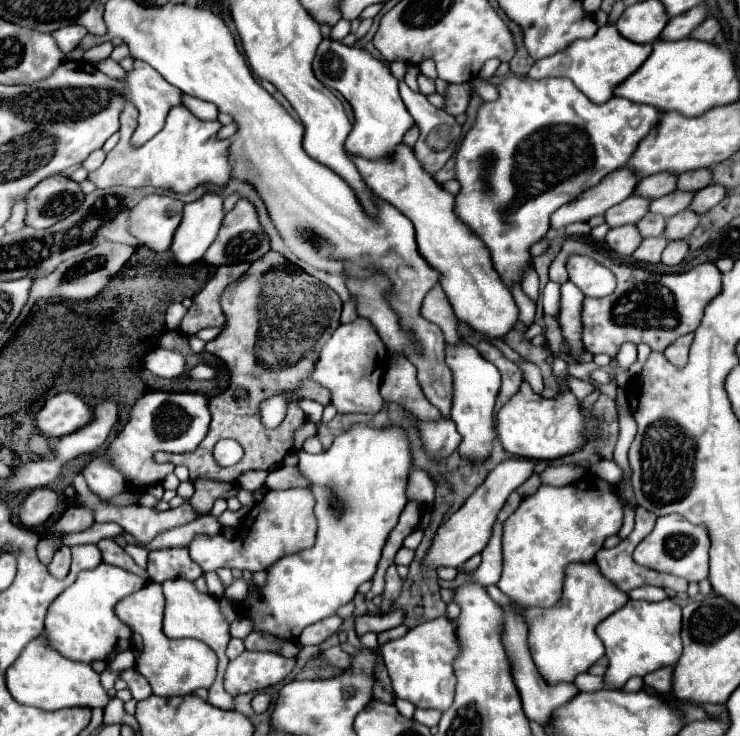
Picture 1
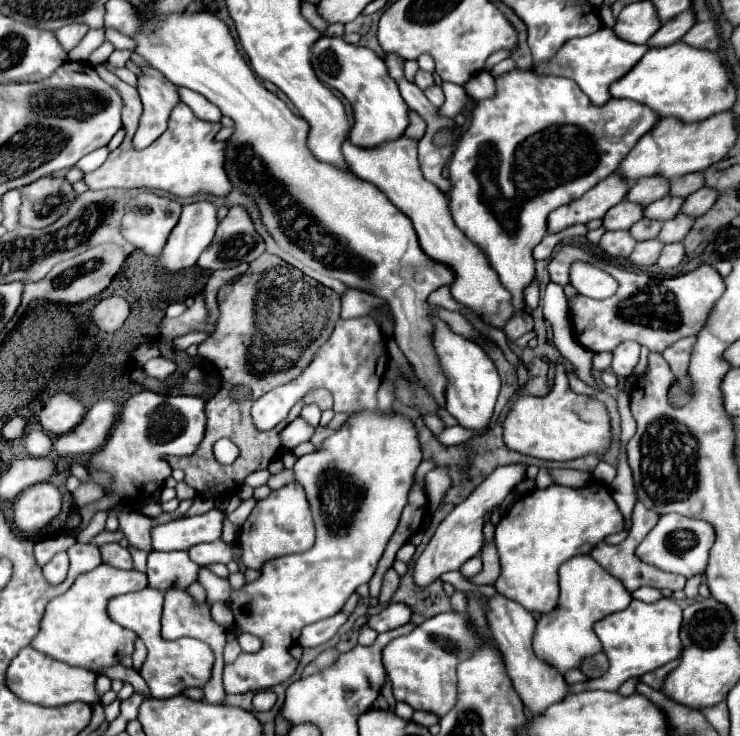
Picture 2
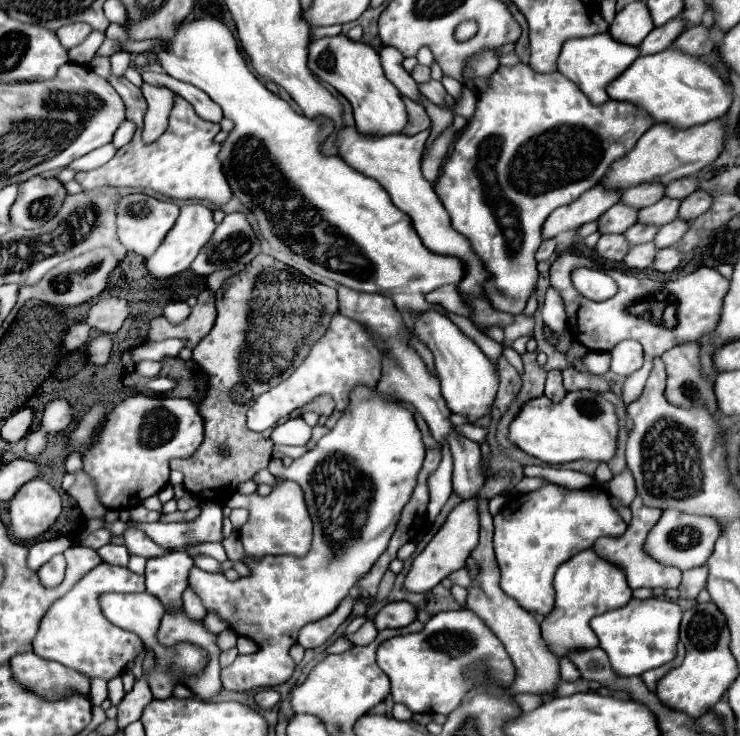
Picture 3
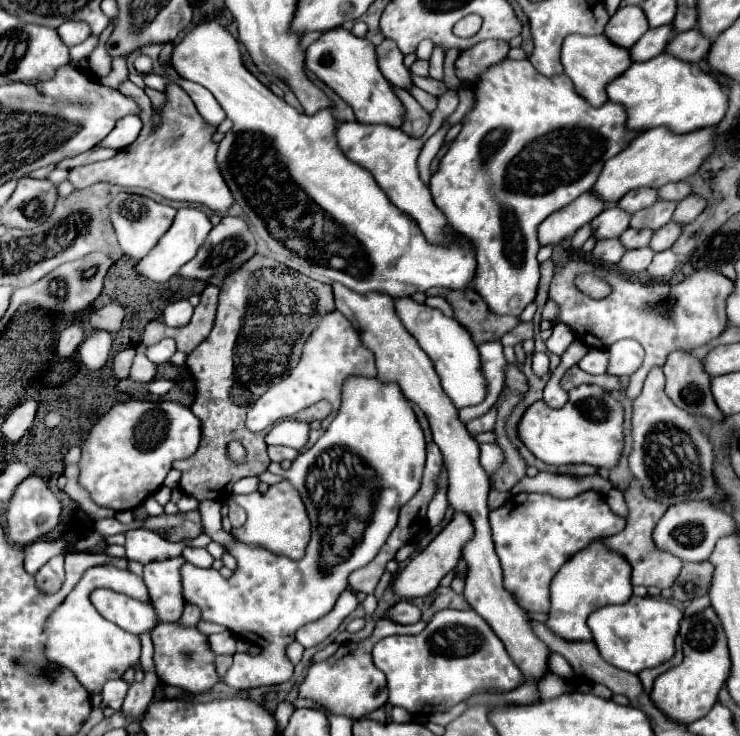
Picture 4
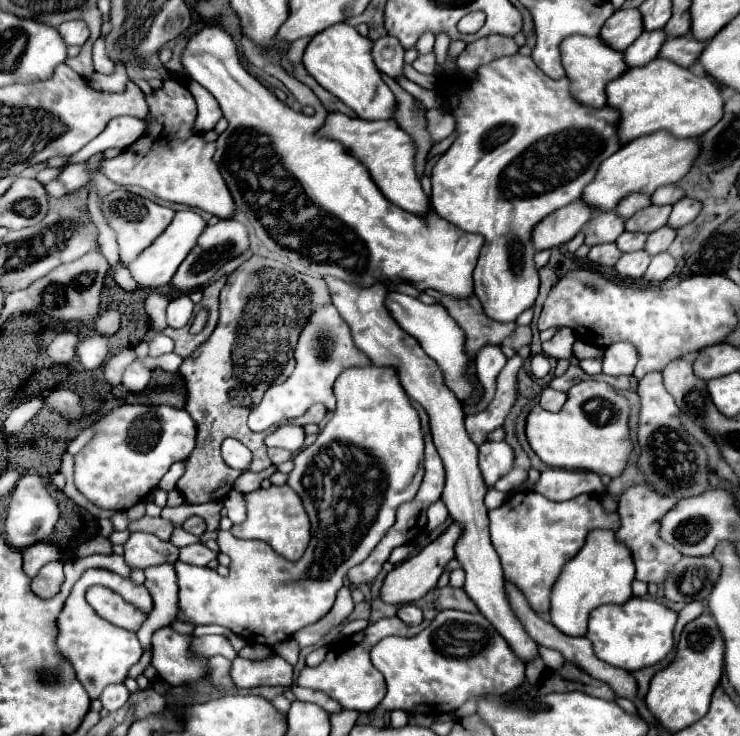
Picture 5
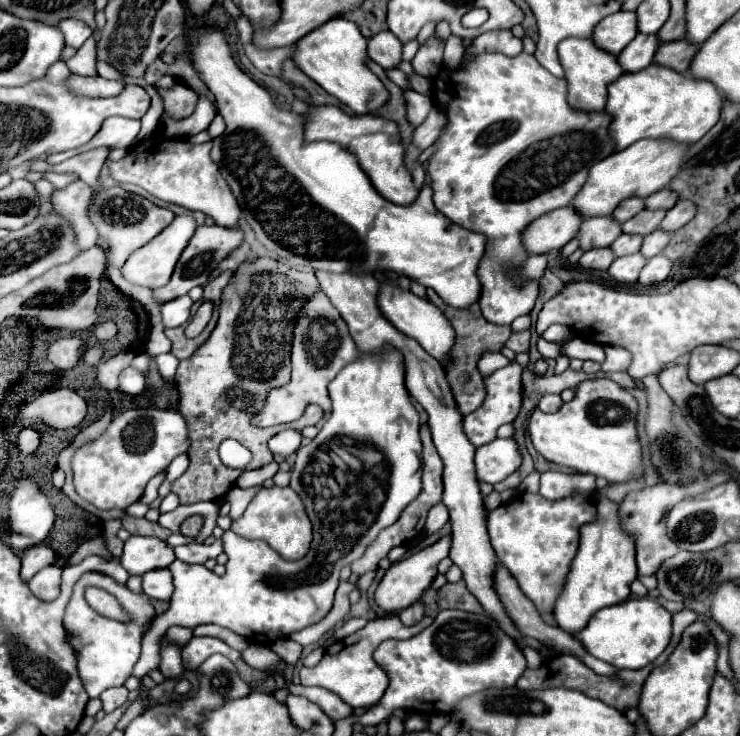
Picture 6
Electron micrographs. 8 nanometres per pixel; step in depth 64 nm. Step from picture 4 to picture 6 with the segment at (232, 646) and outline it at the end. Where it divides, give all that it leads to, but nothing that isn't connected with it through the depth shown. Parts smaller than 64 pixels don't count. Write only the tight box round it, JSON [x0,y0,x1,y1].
[182,638,240,670]

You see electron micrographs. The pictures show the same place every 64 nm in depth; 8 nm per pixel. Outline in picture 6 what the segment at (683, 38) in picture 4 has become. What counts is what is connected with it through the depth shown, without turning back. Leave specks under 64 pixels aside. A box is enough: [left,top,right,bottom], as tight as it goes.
[654,40,698,72]

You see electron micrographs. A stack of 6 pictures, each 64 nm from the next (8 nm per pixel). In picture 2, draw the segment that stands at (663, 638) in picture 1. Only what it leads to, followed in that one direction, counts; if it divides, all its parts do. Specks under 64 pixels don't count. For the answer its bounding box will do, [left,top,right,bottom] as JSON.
[569,598,682,693]

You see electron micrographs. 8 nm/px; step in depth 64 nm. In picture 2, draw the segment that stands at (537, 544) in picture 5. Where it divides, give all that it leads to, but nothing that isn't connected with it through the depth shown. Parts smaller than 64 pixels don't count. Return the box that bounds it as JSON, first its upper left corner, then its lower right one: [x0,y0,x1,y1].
[496,486,624,614]

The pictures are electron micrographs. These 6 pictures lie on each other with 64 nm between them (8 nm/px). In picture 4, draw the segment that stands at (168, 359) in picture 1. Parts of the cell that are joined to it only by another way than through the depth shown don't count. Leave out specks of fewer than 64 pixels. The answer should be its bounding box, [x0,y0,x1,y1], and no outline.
[130,343,156,382]

